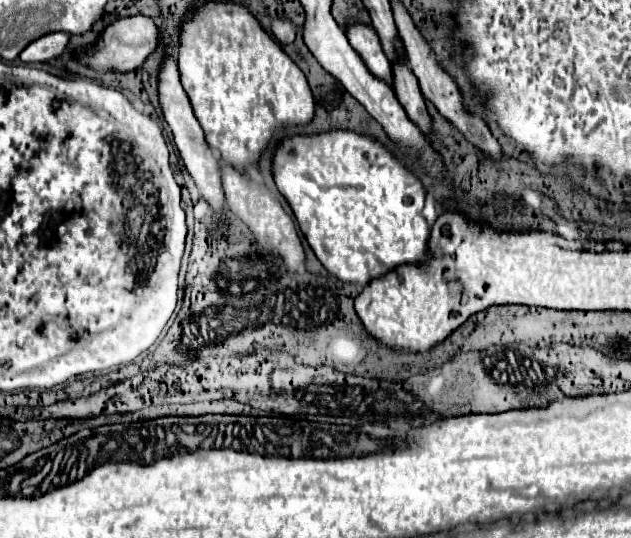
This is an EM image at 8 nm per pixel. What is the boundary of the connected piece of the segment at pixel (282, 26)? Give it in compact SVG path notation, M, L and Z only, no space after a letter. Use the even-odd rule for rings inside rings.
M287 18L275 20L271 32L273 32L273 36L275 36L281 44L289 44L289 42L295 40L295 26L293 26L291 20L287 20Z

